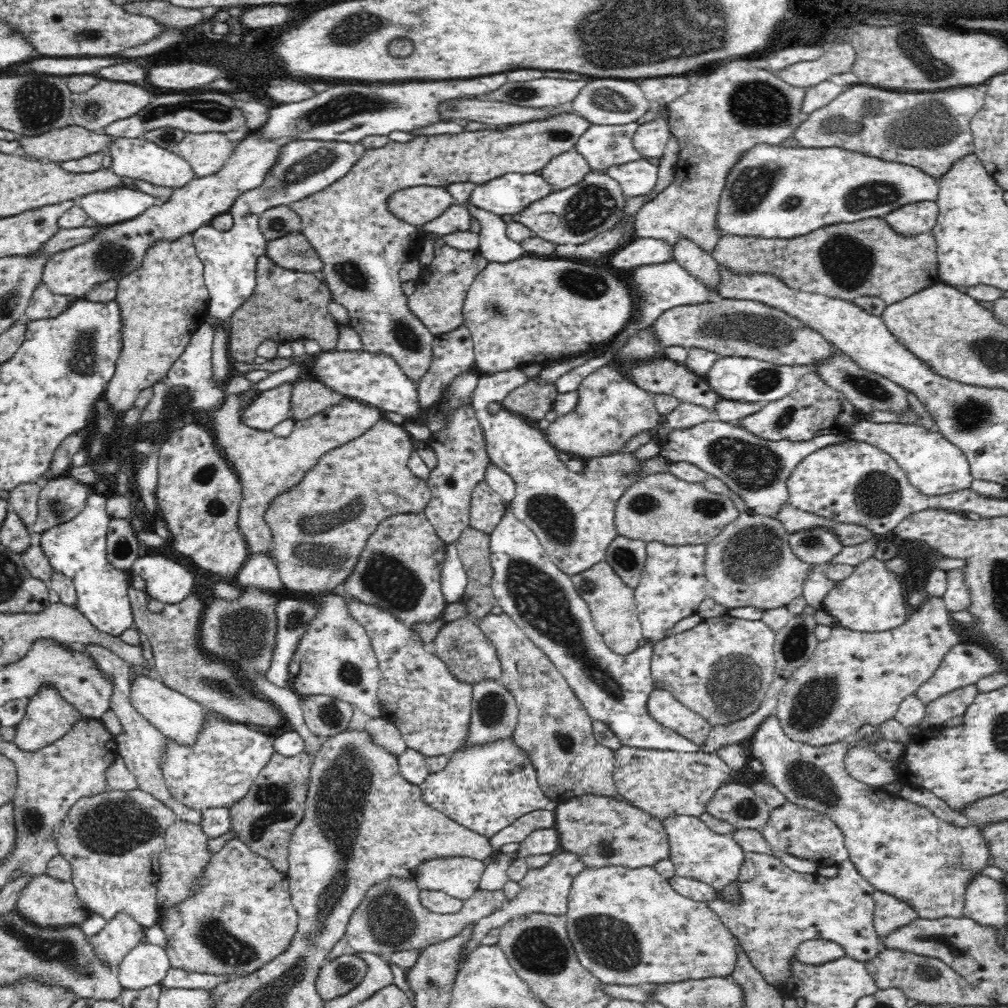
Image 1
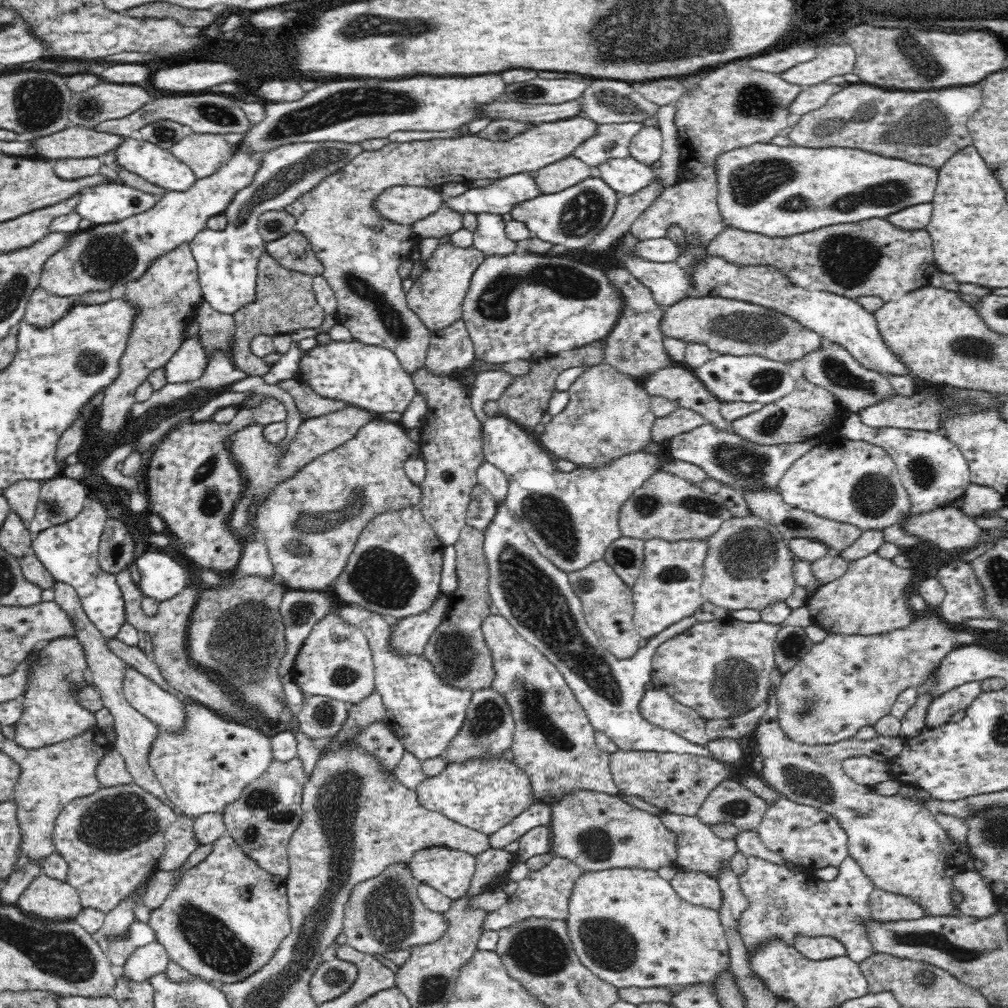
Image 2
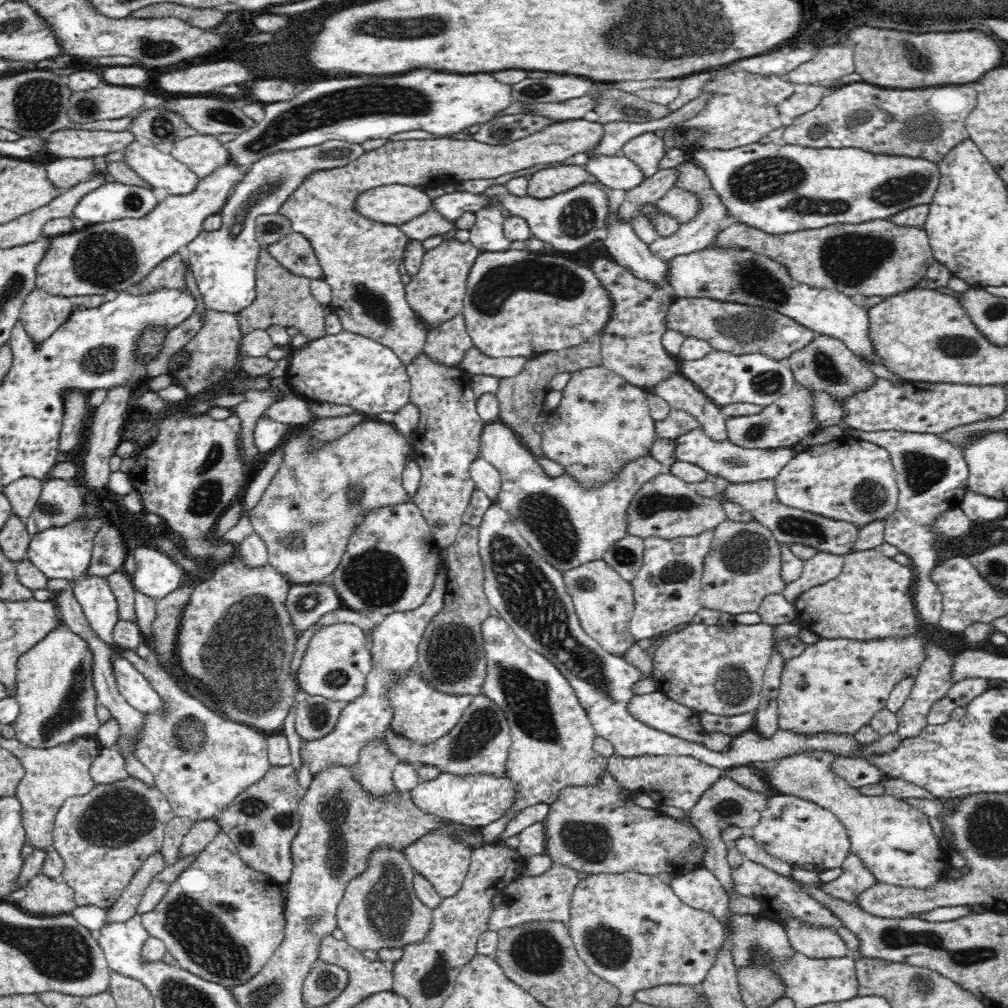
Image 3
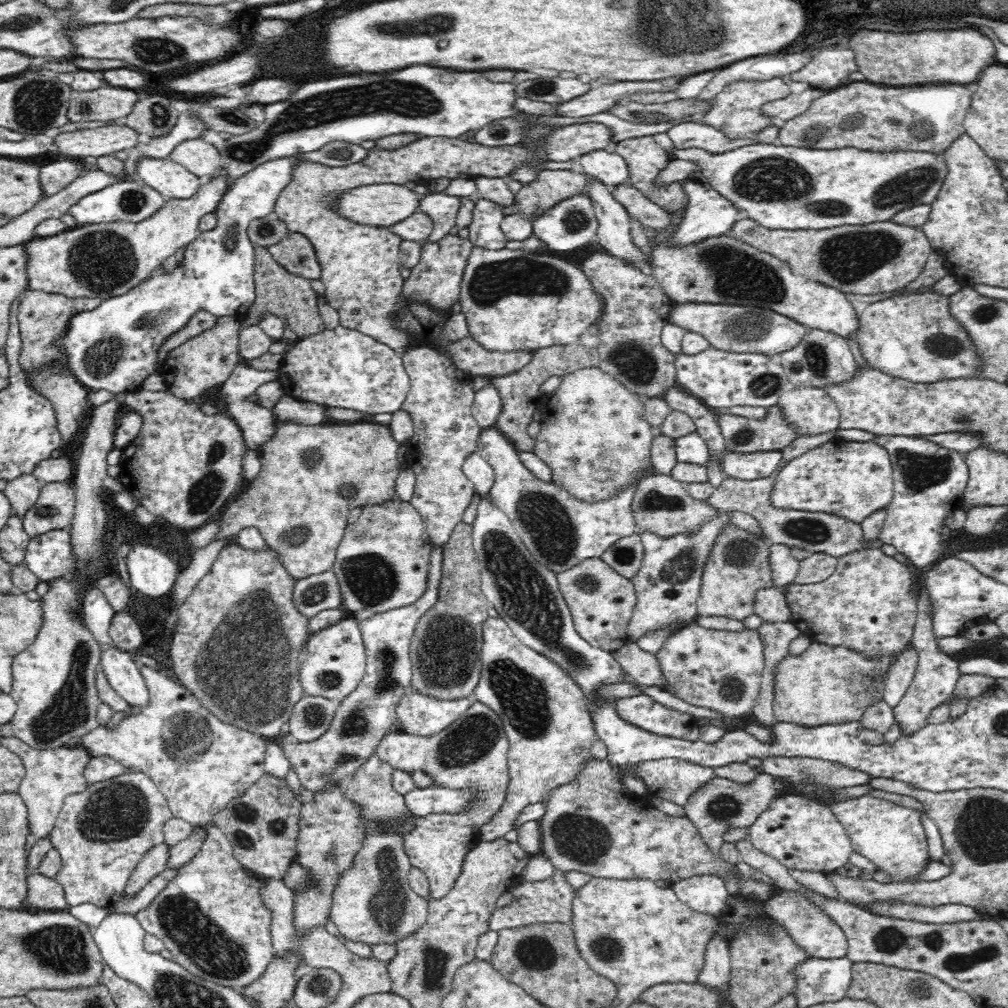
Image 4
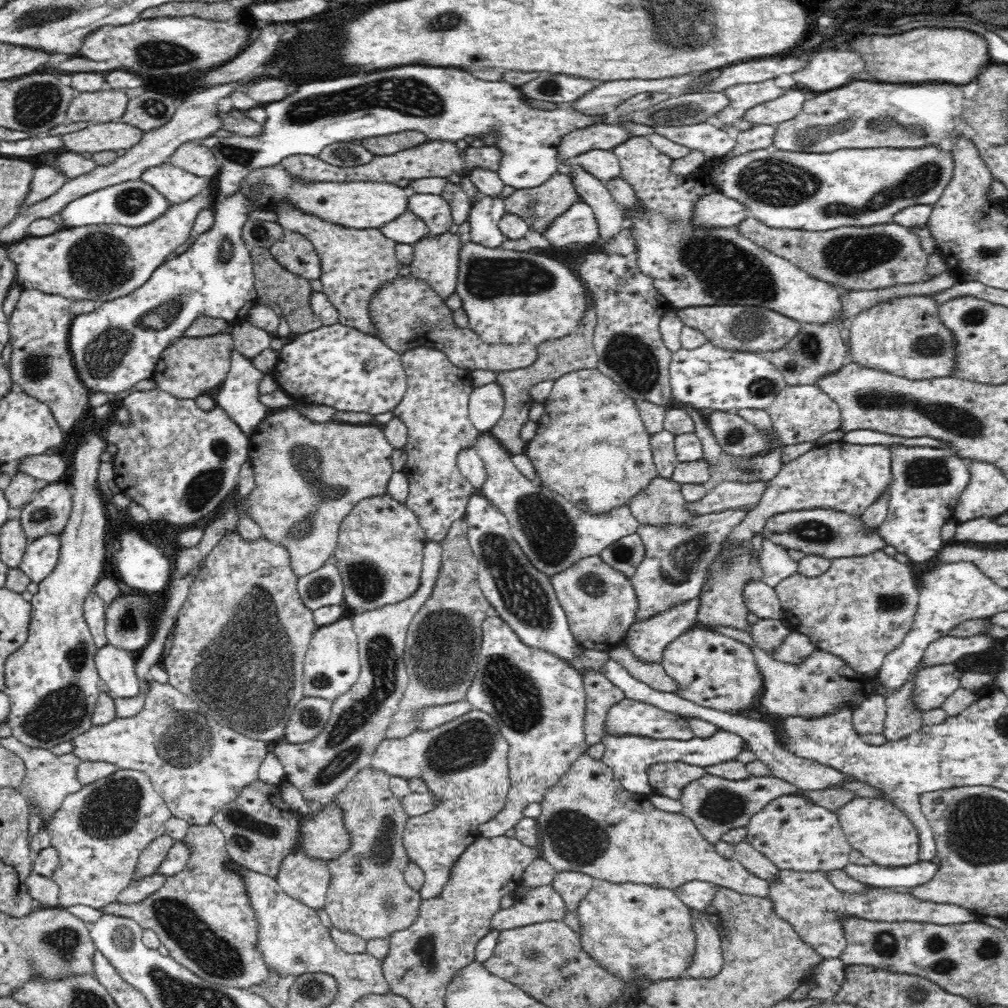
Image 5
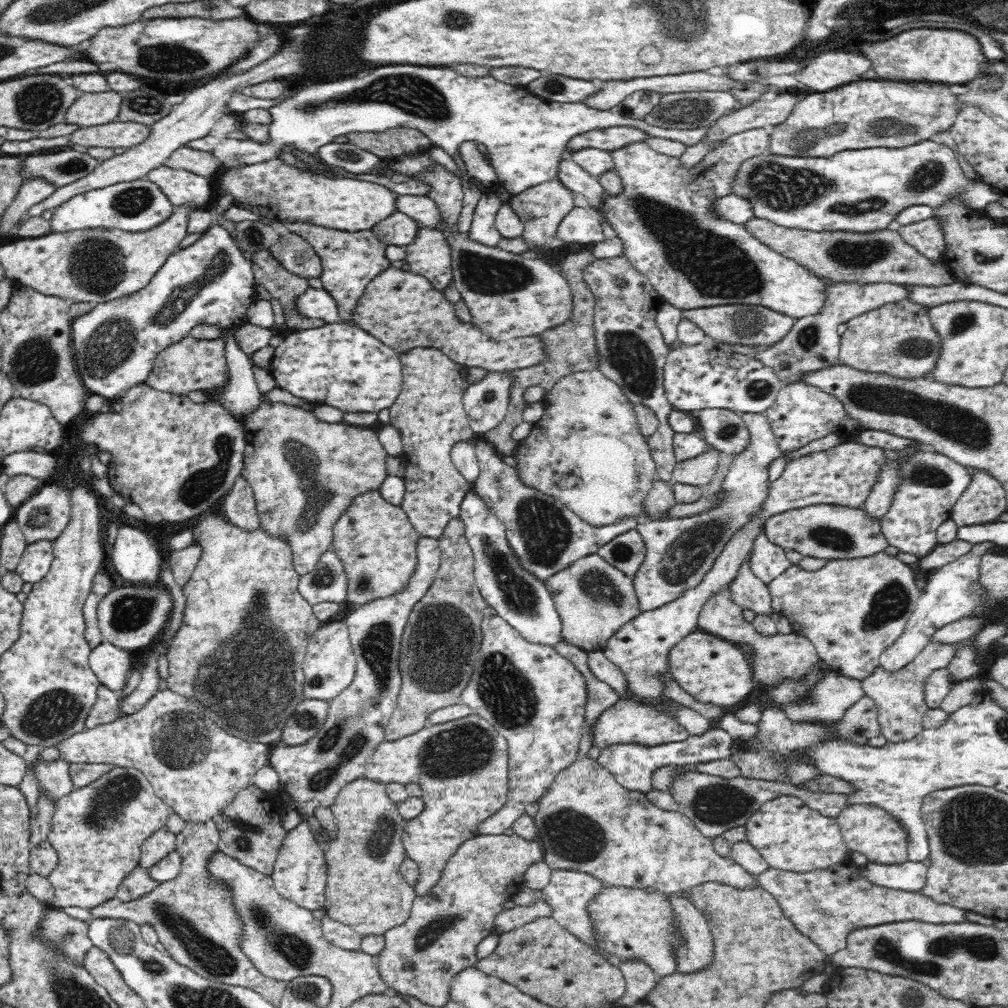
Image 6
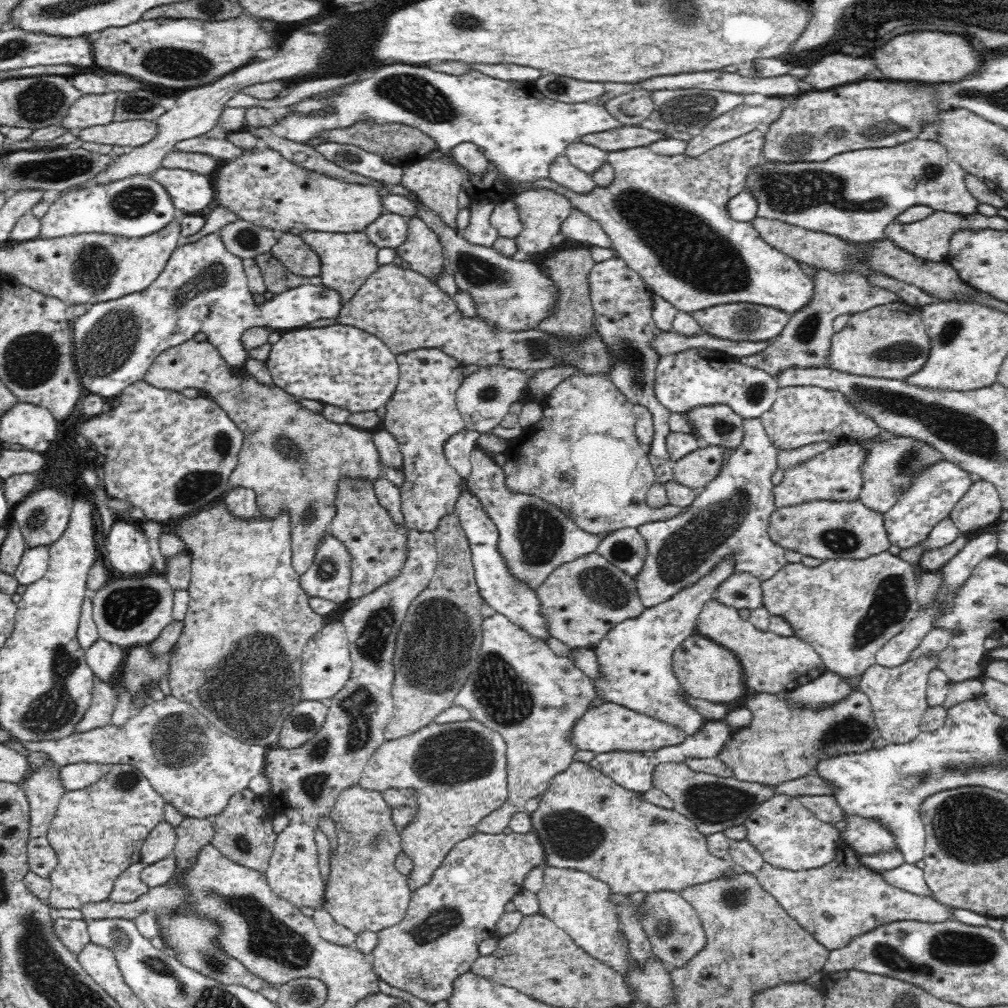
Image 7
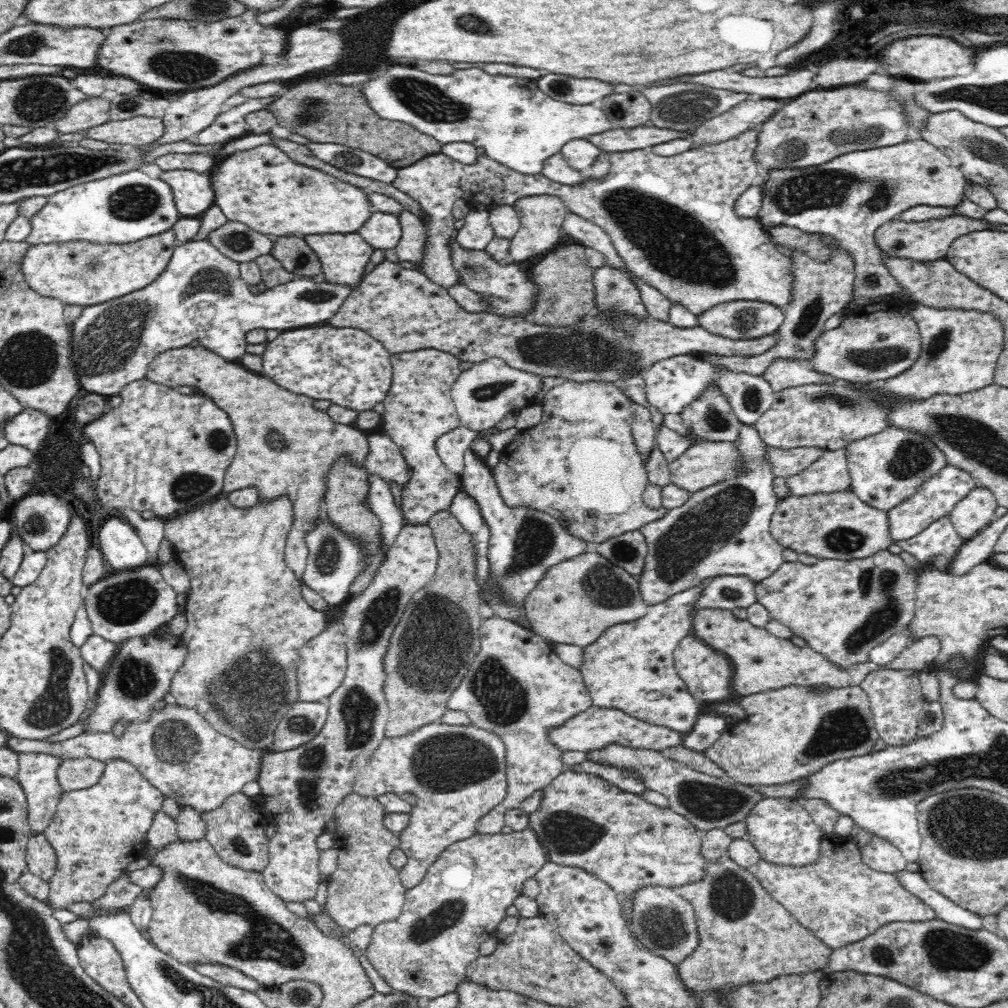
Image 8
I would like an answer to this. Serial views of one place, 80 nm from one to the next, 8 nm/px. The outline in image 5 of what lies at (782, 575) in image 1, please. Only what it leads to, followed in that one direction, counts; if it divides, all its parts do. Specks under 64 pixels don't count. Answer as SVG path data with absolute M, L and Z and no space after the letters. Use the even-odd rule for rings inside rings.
M727 537L710 564L708 576L706 576L702 591L698 596L700 599L700 606L696 610L698 625L716 626L716 624L723 624L742 629L742 631L751 631L751 626L746 619L750 612L745 603L743 590L750 581L763 581L763 576L759 556L752 553L751 541L746 540L742 544L735 544L735 540L729 540Z

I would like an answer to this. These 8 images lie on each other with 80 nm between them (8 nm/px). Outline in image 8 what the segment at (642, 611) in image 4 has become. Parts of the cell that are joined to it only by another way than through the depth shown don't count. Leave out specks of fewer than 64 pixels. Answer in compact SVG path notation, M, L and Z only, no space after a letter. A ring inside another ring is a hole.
M743 424L736 442L740 453L736 476L693 492L686 504L669 509L663 518L640 528L647 542L647 555L643 571L638 575L638 584L642 599L648 606L664 602L673 594L698 586L706 578L714 576L747 576L757 583L772 576L785 561L784 548L770 533L770 520L780 498L773 489L775 476L769 461L769 447L759 435L756 424Z

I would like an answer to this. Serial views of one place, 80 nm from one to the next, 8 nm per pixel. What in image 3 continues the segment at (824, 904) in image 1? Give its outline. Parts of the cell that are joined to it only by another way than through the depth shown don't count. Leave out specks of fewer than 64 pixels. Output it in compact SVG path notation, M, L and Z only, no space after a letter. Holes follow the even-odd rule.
M852 853L845 858L840 868L840 876L831 882L822 884L819 887L820 891L834 899L848 902L862 909L862 905L858 902L859 896L867 888L874 886L876 883L874 875L868 871L862 859ZM743 859L743 863L739 868L733 870L733 881L735 882L735 891L742 896L746 896L751 900L758 901L762 909L760 913L754 915L756 919L766 919L780 923L783 926L784 921L790 919L798 919L806 925L813 927L830 927L842 937L849 950L849 956L855 961L860 960L863 956L861 953L861 942L851 930L848 930L843 925L843 922L837 917L836 913L832 913L826 905L822 905L813 894L805 890L809 886L806 882L801 882L793 875L780 874L766 868L759 862L754 862L750 859Z

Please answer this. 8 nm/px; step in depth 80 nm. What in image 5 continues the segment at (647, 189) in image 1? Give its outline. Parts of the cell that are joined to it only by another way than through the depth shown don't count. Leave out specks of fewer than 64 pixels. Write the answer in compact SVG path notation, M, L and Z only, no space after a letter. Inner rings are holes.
M590 150L590 152L575 157L571 162L582 167L585 172L592 174L604 184L614 178L622 179L620 159L613 151Z

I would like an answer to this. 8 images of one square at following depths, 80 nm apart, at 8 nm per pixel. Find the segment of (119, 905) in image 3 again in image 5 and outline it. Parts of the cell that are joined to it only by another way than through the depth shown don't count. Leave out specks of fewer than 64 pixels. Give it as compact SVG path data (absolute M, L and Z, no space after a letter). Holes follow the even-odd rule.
M166 834L150 842L140 853L131 882L135 883L140 879L145 879L146 877L158 873L160 864L164 862L168 851L172 848L174 843L174 840Z

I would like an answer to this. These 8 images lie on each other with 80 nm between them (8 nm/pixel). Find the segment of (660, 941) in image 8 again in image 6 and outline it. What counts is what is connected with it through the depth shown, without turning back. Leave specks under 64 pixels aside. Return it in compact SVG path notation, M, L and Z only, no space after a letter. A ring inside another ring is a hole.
M672 894L672 901L685 934L685 941L675 952L678 972L690 974L707 969L715 959L714 939L708 919L691 905L691 901L679 898L679 894Z

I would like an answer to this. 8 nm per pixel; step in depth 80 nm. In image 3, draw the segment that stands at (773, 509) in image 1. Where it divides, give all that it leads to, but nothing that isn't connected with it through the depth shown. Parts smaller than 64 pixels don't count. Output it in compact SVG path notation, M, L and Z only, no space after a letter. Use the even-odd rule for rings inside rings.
M702 426L673 439L673 441L678 461L698 465L706 470L710 478L720 477L734 484L774 480L781 468L800 452L800 450L795 449L794 445L772 449L744 448L734 444L729 438L726 440L710 438L704 433Z

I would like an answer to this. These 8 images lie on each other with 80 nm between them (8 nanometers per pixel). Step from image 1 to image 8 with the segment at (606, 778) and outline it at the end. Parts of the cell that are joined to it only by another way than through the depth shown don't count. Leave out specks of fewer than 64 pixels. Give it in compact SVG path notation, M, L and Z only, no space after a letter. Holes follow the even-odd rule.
M493 615L490 618L483 619L480 625L480 650L474 658L474 663L470 666L469 672L466 677L462 679L462 682L456 688L454 694L450 698L450 702L447 703L447 709L458 710L466 713L471 720L471 724L478 726L484 730L496 733L505 744L505 762L506 762L506 775L507 775L507 793L504 800L495 806L488 814L485 814L476 822L476 832L480 834L498 834L501 833L502 827L505 826L505 815L510 809L520 809L525 798L528 798L532 793L543 791L554 778L557 778L564 770L566 765L562 763L562 753L566 750L558 748L549 738L549 732L552 729L557 729L562 726L566 721L569 721L573 716L585 712L588 708L594 705L594 701L590 697L590 691L586 688L584 677L582 672L562 661L558 654L553 651L550 642L546 641L542 636L530 632L526 627L512 622L508 618L500 618L499 616Z

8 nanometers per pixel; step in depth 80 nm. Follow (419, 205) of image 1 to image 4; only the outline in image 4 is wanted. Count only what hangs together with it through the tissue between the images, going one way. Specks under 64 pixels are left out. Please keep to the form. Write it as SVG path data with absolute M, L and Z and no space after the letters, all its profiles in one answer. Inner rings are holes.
M378 184L362 186L348 194L344 194L339 200L339 210L342 216L350 221L358 222L360 225L392 227L412 217L419 210L423 196L410 190L408 185Z

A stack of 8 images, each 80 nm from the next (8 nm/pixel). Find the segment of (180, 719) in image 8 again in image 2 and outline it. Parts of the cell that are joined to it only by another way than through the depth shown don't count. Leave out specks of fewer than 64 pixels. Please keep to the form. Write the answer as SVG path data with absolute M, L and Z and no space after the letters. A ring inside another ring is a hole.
M116 638L106 639L106 645L111 652L114 652L116 656L124 660L126 665L152 679L160 688L170 693L174 692L173 688L161 676L158 666L148 660L145 653L138 646L128 646ZM186 702L188 705L187 727L181 735L168 733L166 729L157 728L159 733L155 736L148 760L154 769L158 781L166 790L168 798L184 814L200 816L200 814L222 811L225 806L236 802L243 794L243 790L251 782L256 781L273 762L271 737L264 735L256 729L237 722L228 722L216 712L196 703Z

